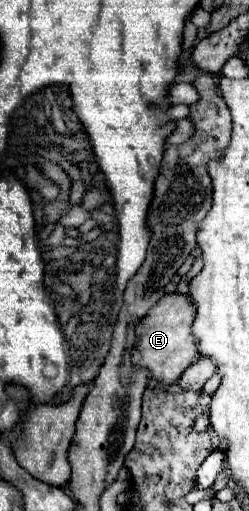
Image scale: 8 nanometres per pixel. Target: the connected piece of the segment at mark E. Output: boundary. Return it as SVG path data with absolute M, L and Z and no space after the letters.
M174 292L160 298L160 302L144 316L138 324L138 342L132 354L132 362L148 368L152 376L156 376L164 384L174 384L180 374L198 360L198 342L192 336L192 322L196 318L196 304L190 296Z

